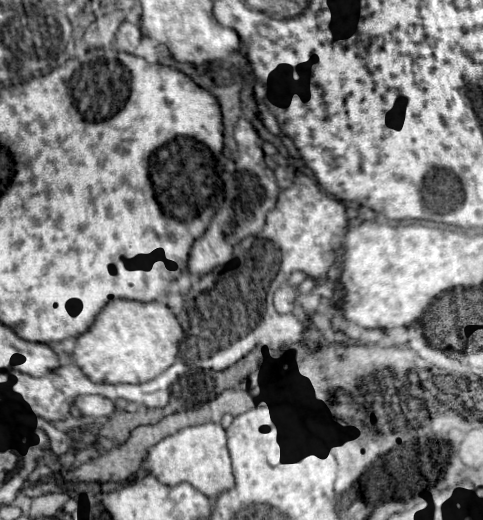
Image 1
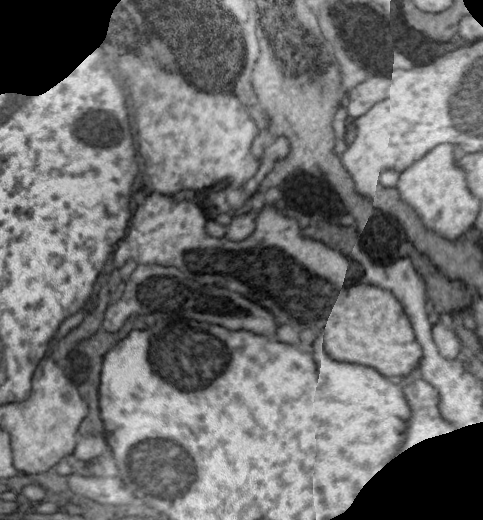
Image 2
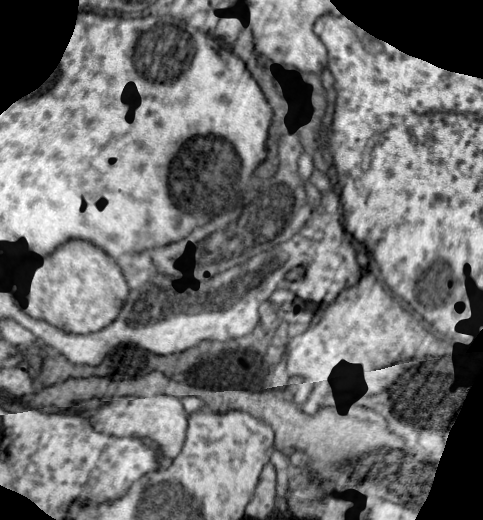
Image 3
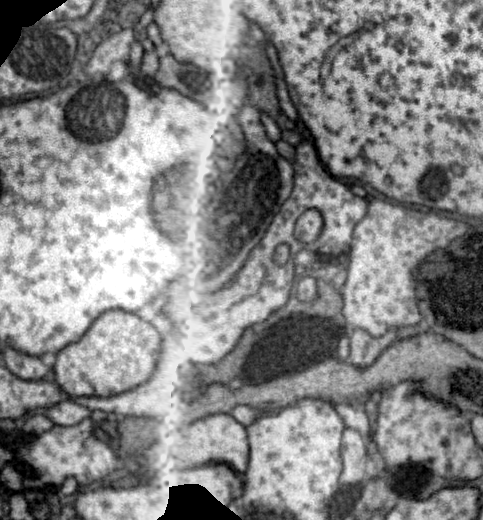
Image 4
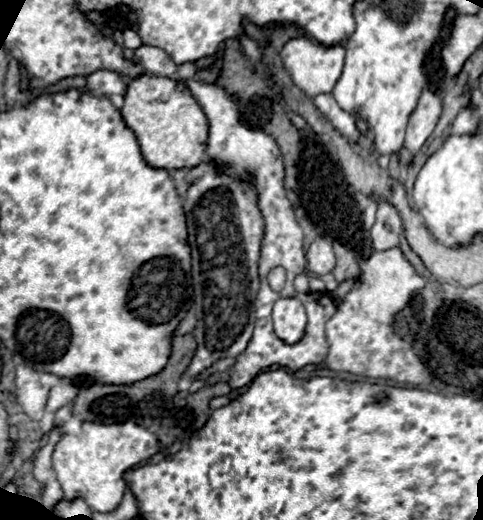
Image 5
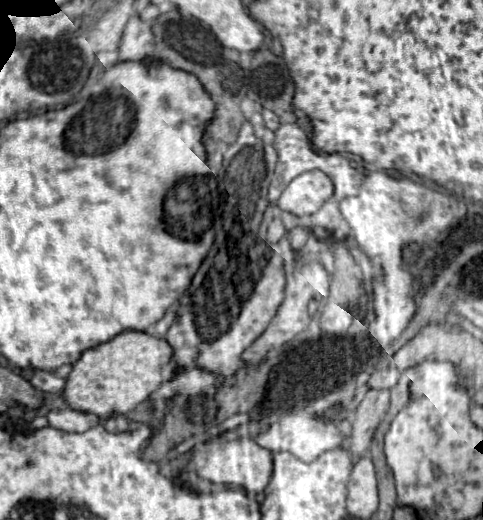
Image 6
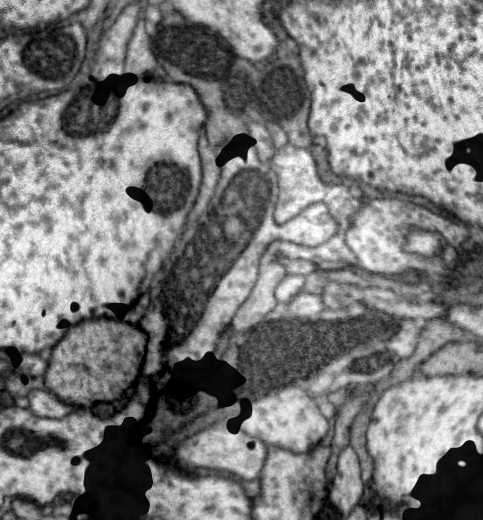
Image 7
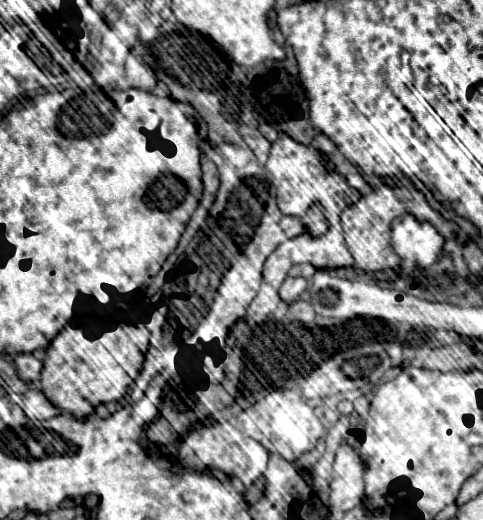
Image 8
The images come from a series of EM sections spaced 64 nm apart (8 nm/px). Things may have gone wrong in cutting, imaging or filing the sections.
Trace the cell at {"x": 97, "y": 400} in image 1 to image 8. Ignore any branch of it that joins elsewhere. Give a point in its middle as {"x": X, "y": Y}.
{"x": 37, "y": 405}

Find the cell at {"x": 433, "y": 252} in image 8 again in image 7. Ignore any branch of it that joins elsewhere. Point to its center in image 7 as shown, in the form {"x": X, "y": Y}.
{"x": 424, "y": 243}

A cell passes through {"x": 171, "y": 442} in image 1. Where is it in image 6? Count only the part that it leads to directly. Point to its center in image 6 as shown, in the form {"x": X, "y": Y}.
{"x": 239, "y": 462}

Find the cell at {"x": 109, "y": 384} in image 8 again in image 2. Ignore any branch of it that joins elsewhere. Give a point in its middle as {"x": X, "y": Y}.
{"x": 366, "y": 326}

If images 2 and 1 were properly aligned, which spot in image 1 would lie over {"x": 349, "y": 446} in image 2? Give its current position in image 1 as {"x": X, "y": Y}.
{"x": 7, "y": 280}

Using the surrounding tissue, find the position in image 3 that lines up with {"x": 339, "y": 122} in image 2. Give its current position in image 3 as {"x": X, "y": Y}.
{"x": 272, "y": 441}

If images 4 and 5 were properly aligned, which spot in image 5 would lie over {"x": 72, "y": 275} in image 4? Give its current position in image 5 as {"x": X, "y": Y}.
{"x": 101, "y": 186}

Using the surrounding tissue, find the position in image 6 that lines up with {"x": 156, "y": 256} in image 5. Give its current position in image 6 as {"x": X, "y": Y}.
{"x": 179, "y": 241}

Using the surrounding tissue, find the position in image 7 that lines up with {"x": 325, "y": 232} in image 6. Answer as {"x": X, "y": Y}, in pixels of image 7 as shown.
{"x": 329, "y": 264}

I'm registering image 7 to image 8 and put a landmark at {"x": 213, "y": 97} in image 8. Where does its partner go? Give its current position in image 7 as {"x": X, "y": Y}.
{"x": 215, "y": 87}

